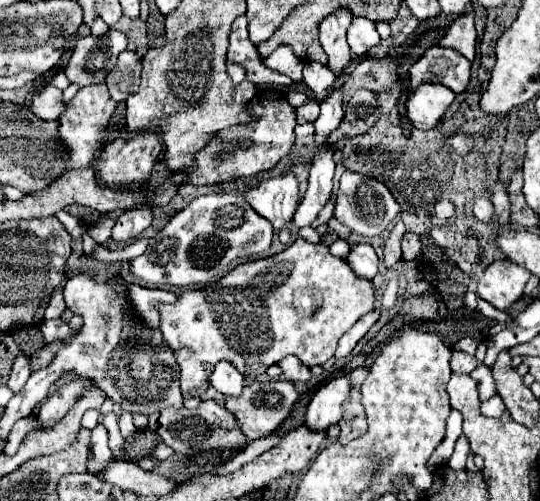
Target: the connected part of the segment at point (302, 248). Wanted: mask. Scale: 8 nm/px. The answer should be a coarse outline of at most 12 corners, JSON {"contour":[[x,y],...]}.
{"contour":[[323,243],[159,309],[183,395],[333,357],[373,283]]}

